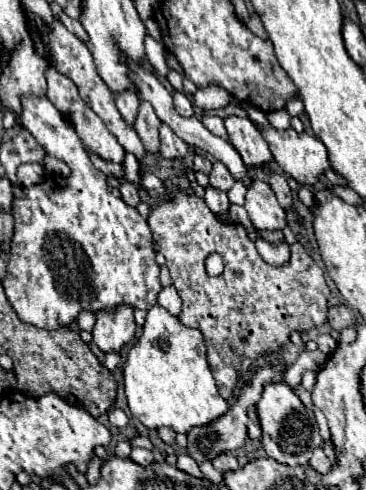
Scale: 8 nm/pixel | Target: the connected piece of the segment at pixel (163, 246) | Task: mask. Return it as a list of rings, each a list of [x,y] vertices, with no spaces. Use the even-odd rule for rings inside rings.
[[[182,190],[176,192],[174,198],[160,202],[150,212],[148,226],[152,230],[154,244],[166,256],[166,266],[170,270],[172,282],[184,304],[182,314],[178,318],[184,326],[198,328],[204,334],[206,348],[208,348],[208,364],[212,368],[218,390],[224,398],[232,396],[240,372],[246,370],[256,356],[280,348],[284,342],[288,342],[290,332],[294,330],[310,330],[326,322],[328,298],[332,296],[332,292],[324,280],[324,272],[304,252],[300,242],[294,242],[290,246],[288,264],[270,266],[260,258],[254,242],[248,238],[248,232],[242,224],[220,222],[220,218],[206,206],[202,198],[194,194],[186,194]],[[212,252],[218,252],[224,260],[224,272],[216,278],[210,278],[204,266],[204,260]]]

